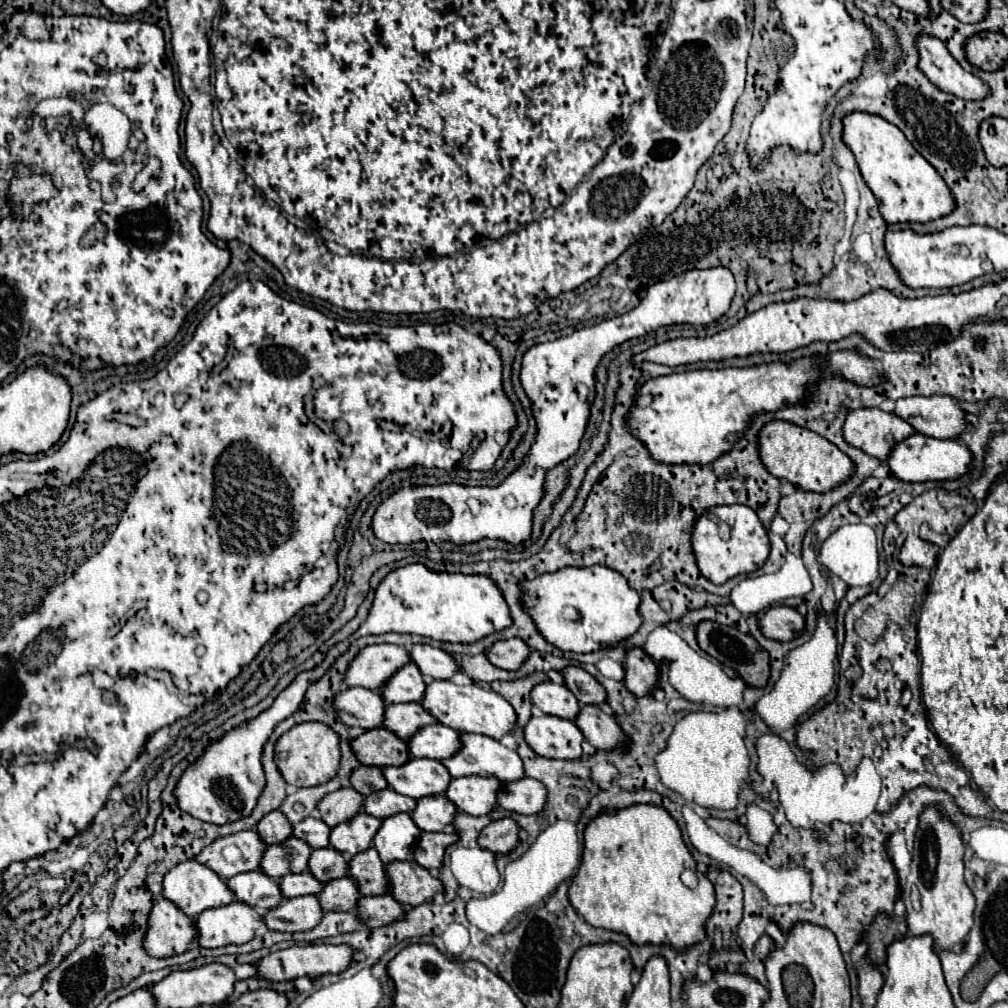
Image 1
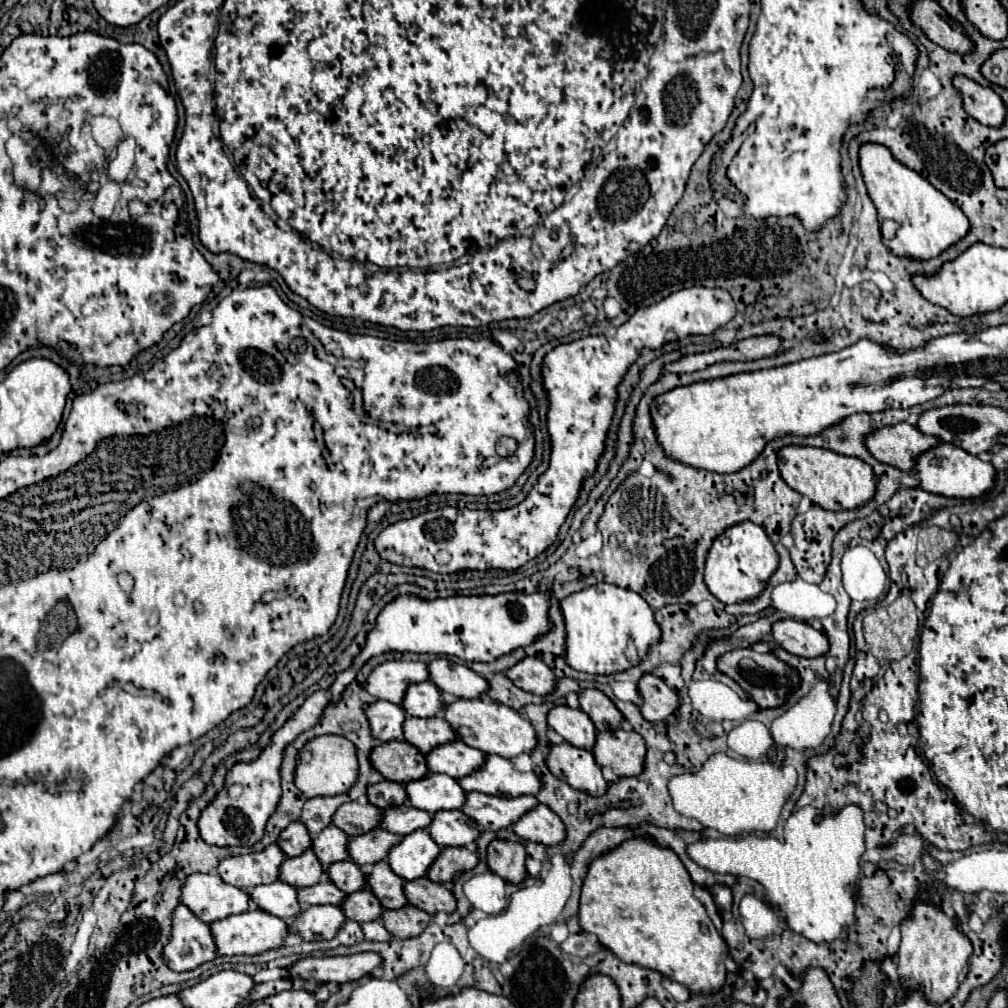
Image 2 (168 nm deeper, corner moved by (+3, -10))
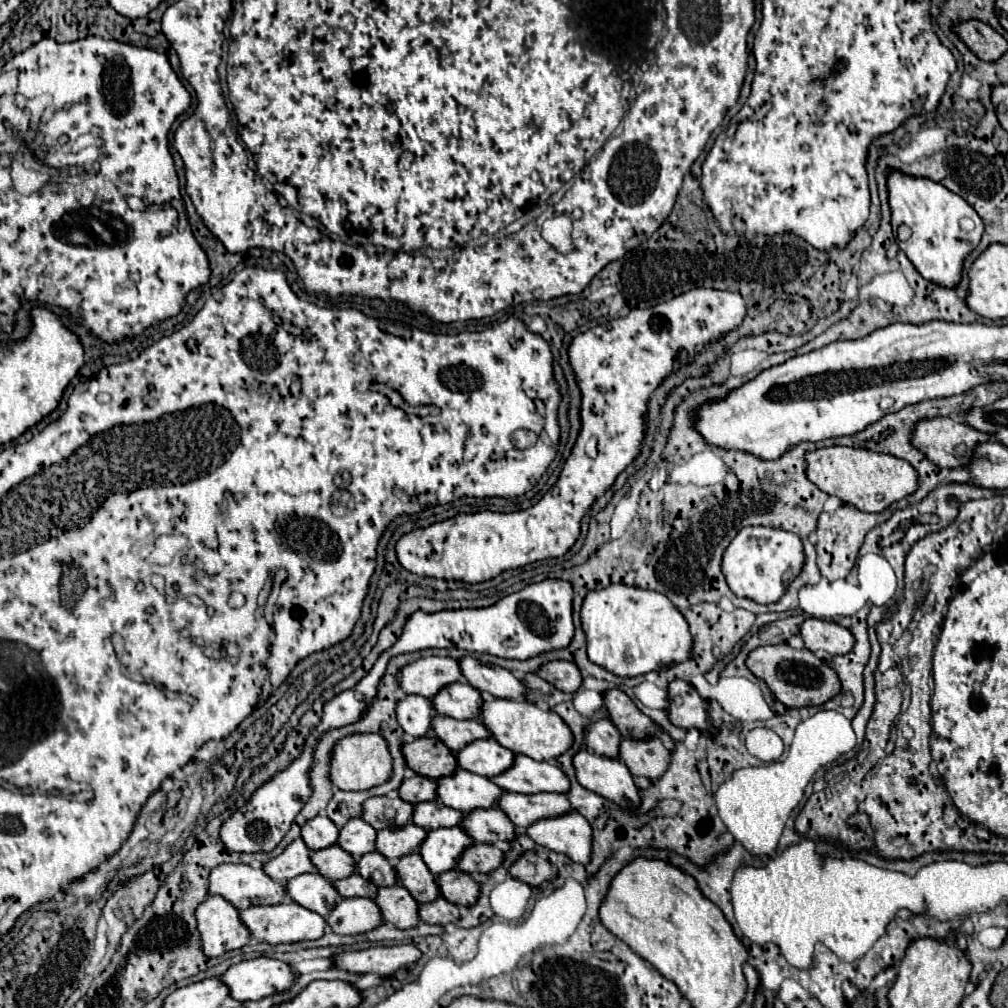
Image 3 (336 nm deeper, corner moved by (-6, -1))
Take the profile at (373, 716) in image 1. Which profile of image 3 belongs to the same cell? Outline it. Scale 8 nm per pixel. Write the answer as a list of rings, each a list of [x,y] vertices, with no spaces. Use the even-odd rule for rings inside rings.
[[[407,696],[397,704],[397,720],[405,734],[421,738],[431,732],[433,704],[425,696]]]

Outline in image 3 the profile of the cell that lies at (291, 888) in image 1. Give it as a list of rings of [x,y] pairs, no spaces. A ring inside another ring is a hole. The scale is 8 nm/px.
[[[351,874],[349,878],[337,880],[335,888],[343,898],[363,896],[363,898],[371,898],[373,900],[377,896],[377,886],[371,884],[371,880],[363,880],[363,876],[359,876],[359,874]]]

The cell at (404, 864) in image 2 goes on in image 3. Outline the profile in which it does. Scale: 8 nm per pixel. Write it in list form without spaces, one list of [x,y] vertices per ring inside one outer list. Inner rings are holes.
[[[439,828],[429,832],[427,840],[419,848],[419,854],[423,856],[427,868],[437,876],[457,868],[461,854],[469,846],[473,846],[473,840],[467,832],[463,832],[463,828]]]

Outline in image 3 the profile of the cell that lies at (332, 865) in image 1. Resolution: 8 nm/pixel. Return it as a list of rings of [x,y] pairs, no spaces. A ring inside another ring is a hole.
[[[369,852],[357,862],[357,870],[363,878],[371,880],[377,886],[395,886],[397,884],[397,872],[391,866],[391,862],[379,854],[379,852]]]

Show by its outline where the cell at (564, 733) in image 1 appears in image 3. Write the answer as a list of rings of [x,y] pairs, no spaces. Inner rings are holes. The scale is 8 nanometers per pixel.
[[[581,750],[573,758],[573,764],[581,786],[619,804],[621,808],[639,808],[639,788],[635,786],[629,768],[621,760],[595,756],[589,750]]]

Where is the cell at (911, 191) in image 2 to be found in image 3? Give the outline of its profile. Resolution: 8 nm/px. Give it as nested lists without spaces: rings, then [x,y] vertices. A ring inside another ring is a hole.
[[[891,172],[887,186],[893,228],[901,224],[911,228],[911,238],[899,248],[925,280],[943,288],[955,288],[961,282],[963,260],[977,248],[983,234],[983,220],[979,214],[961,196],[927,178],[909,178],[901,172]]]

